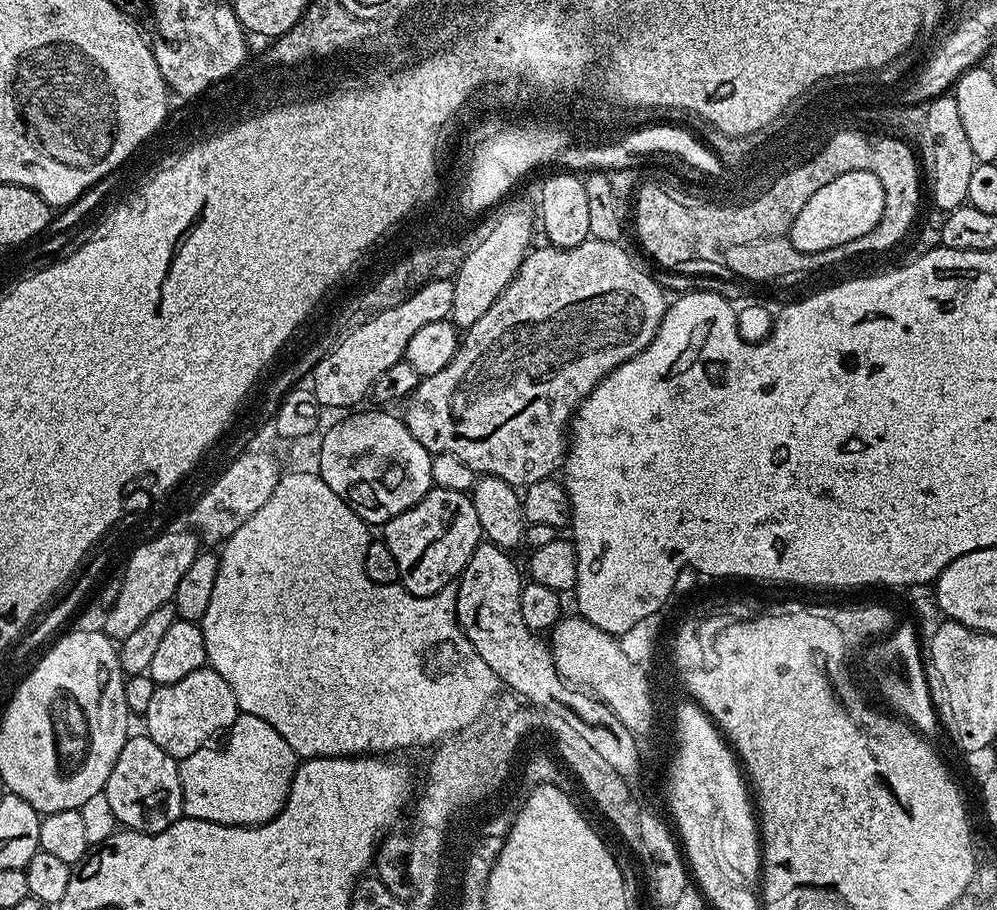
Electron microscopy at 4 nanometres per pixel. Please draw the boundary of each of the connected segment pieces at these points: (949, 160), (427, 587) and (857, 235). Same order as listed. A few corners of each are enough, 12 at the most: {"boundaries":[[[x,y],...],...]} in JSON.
{"boundaries":[[[955,95],[934,98],[918,139],[933,177],[930,200],[965,207],[970,150]],[[429,487],[382,526],[398,583],[433,596],[482,542],[468,492]],[[866,170],[826,182],[786,238],[803,252],[875,233],[882,182]]]}

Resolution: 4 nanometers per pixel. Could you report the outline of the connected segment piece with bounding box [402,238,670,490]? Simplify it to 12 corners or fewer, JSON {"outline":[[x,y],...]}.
{"outline":[[620,242],[533,247],[404,425],[523,490],[670,300]]}

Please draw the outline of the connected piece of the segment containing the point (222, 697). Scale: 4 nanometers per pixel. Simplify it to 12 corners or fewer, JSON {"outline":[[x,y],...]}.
{"outline":[[210,667],[157,685],[145,733],[177,760],[240,711]]}

